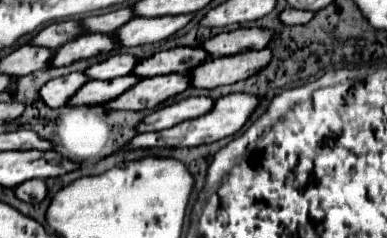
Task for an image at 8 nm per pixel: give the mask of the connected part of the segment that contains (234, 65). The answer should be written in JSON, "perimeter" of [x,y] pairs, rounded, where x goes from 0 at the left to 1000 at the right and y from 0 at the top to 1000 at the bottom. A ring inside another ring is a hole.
{"perimeter":[[[646,210],[630,227],[568,235],[527,261],[517,286],[491,303],[496,361],[506,370],[558,370],[568,353],[605,353],[667,311],[703,252],[703,210]]]}

